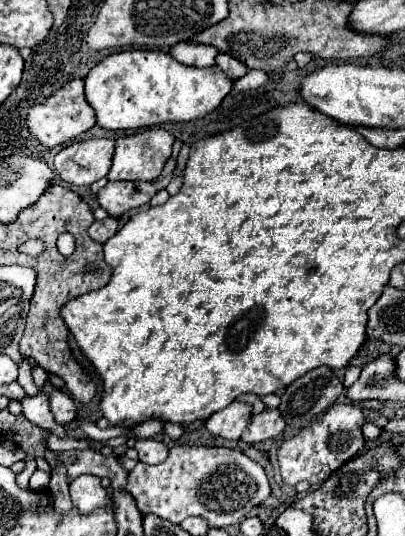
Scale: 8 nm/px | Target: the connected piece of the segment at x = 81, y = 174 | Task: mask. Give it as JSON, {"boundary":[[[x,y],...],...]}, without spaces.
{"boundary":[[[92,138],[86,142],[76,142],[56,154],[54,170],[68,184],[90,186],[108,174],[112,154],[114,140]]]}

